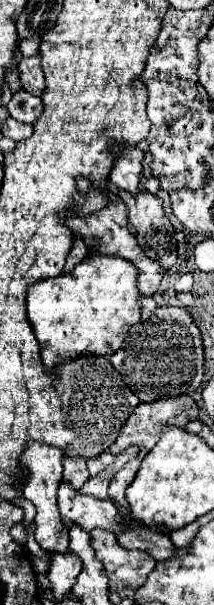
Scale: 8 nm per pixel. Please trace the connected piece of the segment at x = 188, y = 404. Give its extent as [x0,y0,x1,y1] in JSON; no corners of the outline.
[108,395,198,455]

